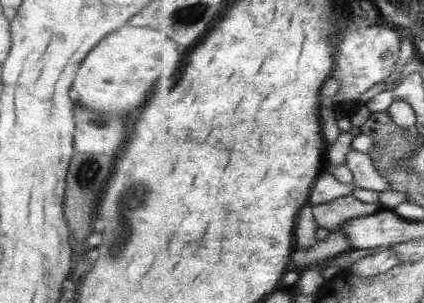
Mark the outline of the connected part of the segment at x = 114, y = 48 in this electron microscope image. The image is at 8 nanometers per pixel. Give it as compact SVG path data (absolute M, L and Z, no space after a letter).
M121 26L97 42L97 46L85 55L70 84L72 96L85 108L94 108L97 112L115 112L132 118L131 114L144 105L147 92L155 80L169 80L173 74L177 74L183 62L179 52L179 44L169 38L169 34L161 36L161 32L151 28Z

